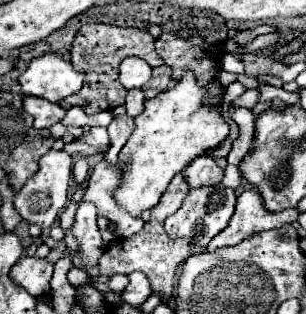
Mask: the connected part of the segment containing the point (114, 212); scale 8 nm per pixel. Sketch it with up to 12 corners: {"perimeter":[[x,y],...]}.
{"perimeter":[[102,159],[92,169],[84,199],[98,215],[118,225],[116,237],[134,235],[144,225],[114,199],[122,161]]}

